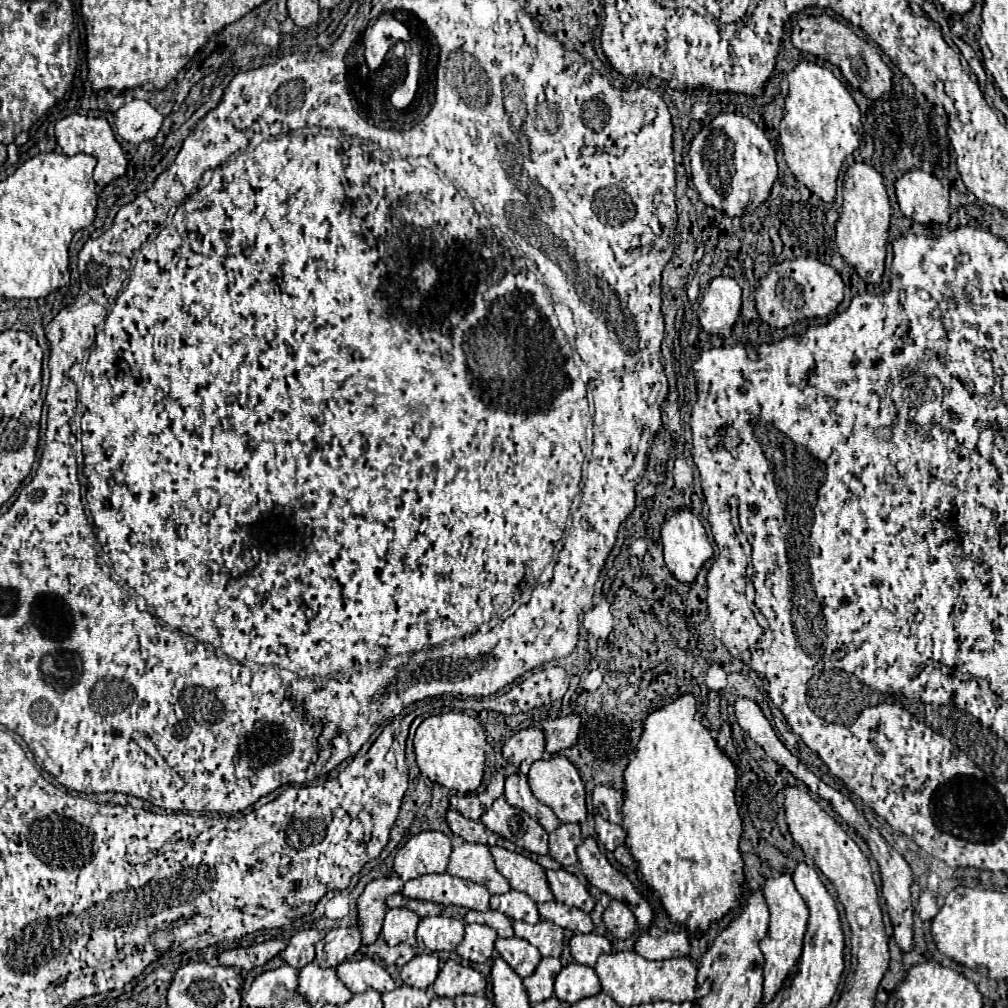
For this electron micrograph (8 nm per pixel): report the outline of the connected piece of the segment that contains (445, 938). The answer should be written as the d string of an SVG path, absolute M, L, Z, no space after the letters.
M446 916L422 918L416 930L416 940L422 950L456 950L460 940L464 940L464 924Z

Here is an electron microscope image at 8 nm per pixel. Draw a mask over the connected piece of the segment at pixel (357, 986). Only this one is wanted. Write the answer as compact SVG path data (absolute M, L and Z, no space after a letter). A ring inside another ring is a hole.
M370 958L342 962L336 970L338 970L340 980L346 984L346 988L352 994L366 992L366 990L378 990L384 994L396 988L392 976L382 966L372 962Z

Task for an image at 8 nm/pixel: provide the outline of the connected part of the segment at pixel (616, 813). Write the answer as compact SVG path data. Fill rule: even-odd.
M596 786L594 794L592 794L592 804L596 808L596 812L610 822L619 822L622 824L622 794L616 792L610 786Z

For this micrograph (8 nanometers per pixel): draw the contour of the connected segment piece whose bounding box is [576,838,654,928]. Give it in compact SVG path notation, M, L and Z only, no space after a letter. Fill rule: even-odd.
M586 838L576 848L576 852L578 852L578 860L582 864L582 872L586 880L598 890L610 894L614 900L626 902L632 908L638 924L642 928L650 928L654 922L654 910L650 902L634 888L634 884L618 868L614 868L608 862L608 858L600 852L596 840Z

